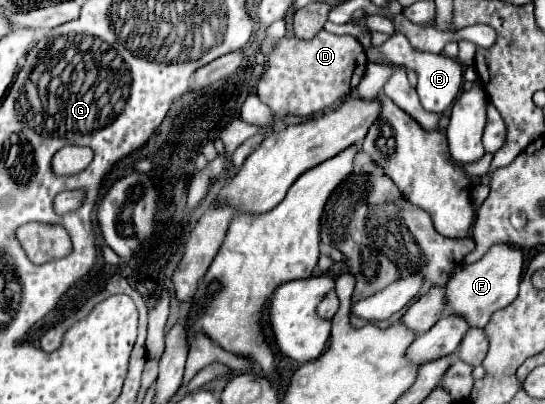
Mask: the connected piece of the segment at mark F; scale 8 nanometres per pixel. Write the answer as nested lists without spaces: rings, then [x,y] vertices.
[[[506,242],[492,246],[478,262],[474,264],[460,264],[452,278],[446,284],[446,298],[448,298],[448,314],[460,314],[468,320],[470,326],[484,328],[490,316],[508,306],[516,294],[520,276],[524,270],[524,252],[516,246],[508,246]]]

